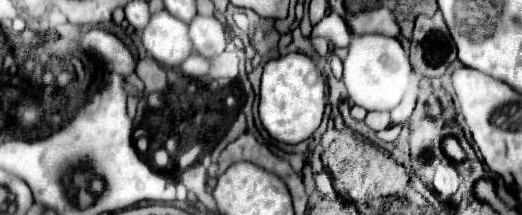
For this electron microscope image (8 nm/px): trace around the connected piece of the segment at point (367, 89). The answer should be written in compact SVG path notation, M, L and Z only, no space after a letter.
M362 35L350 41L348 57L344 59L344 85L354 105L366 111L392 111L404 97L410 81L412 65L408 53L398 39L384 35Z

